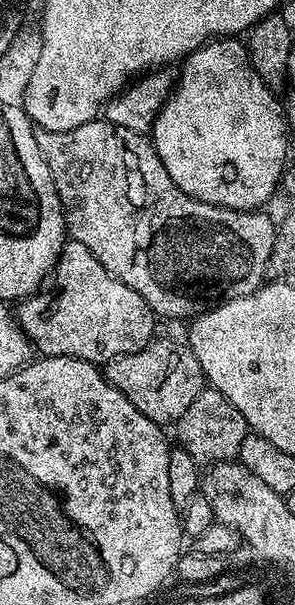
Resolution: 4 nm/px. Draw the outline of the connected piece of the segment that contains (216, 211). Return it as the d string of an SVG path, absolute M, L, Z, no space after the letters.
M96 117L85 125L77 125L77 129L69 129L68 131L36 130L35 140L37 141L37 149L41 149L41 157L45 157L45 165L49 165L53 185L63 203L63 209L66 212L67 235L74 242L85 245L85 249L89 249L89 253L93 253L93 257L97 257L97 261L101 261L101 265L105 265L105 269L113 277L117 277L117 281L129 285L129 289L138 293L150 305L156 316L163 318L164 315L167 319L188 318L187 320L190 320L192 317L202 315L204 311L226 300L240 299L246 295L252 295L253 292L264 286L273 257L276 220L274 218L271 220L269 216L263 215L267 213L259 209L231 211L227 207L209 205L189 197L181 189L177 189L173 177L169 177L169 173L165 173L165 165L161 161L161 157L157 157L155 144L146 134L138 135L133 133L133 129L124 129L121 125L113 125L105 117Z

